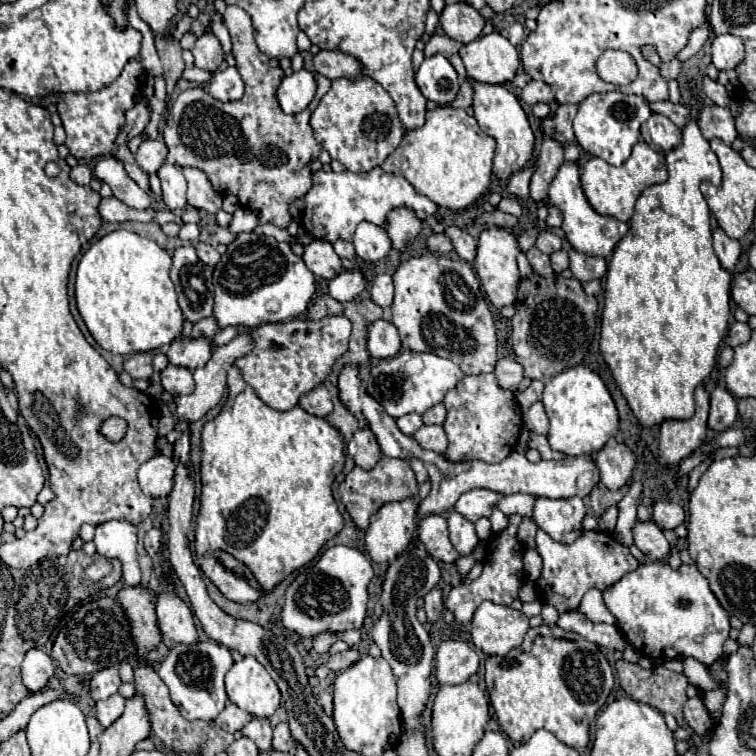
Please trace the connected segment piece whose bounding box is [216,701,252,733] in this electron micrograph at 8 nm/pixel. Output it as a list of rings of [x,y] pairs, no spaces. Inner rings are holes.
[[[228,701],[226,707],[224,707],[224,711],[216,717],[216,723],[218,723],[224,731],[228,731],[228,733],[236,733],[236,731],[240,731],[250,719],[252,719],[250,713],[242,711],[240,707],[236,707],[234,703]]]

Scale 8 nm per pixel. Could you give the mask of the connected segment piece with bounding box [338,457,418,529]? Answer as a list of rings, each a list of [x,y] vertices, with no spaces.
[[[382,457],[380,463],[366,471],[362,467],[354,467],[346,479],[340,483],[338,487],[338,493],[340,493],[340,501],[344,503],[346,511],[350,513],[352,521],[360,527],[360,529],[366,529],[368,527],[368,519],[372,513],[376,513],[384,503],[390,503],[390,501],[400,501],[400,499],[406,499],[406,497],[418,497],[418,483],[416,483],[416,477],[414,477],[414,471],[410,469],[410,465],[402,459],[388,459],[388,457]]]

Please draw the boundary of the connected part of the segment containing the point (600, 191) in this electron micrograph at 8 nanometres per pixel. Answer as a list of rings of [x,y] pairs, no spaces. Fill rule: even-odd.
[[[644,141],[634,145],[630,159],[624,161],[620,167],[614,167],[600,157],[590,157],[584,163],[582,175],[580,175],[584,195],[586,195],[588,203],[592,205],[592,209],[600,215],[610,215],[610,217],[624,221],[624,223],[630,221],[630,217],[634,213],[634,203],[636,203],[638,195],[644,191],[644,187],[654,185],[654,183],[662,183],[666,179],[668,179],[668,171],[666,171],[664,155],[650,149]]]

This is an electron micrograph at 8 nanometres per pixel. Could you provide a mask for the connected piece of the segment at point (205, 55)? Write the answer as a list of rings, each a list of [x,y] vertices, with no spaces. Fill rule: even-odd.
[[[206,31],[202,37],[198,37],[192,53],[194,53],[194,65],[200,69],[206,69],[206,71],[216,71],[224,61],[222,47],[210,31]]]

